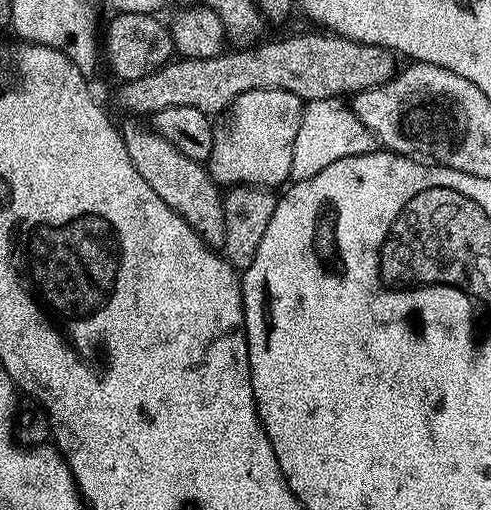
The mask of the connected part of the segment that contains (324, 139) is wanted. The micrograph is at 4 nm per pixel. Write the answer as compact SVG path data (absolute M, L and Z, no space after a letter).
M327 97L305 104L302 123L298 123L298 136L294 138L294 151L290 159L292 181L314 179L318 171L330 167L338 159L350 159L354 155L375 153L378 142L371 131L358 119L358 115L343 100Z

